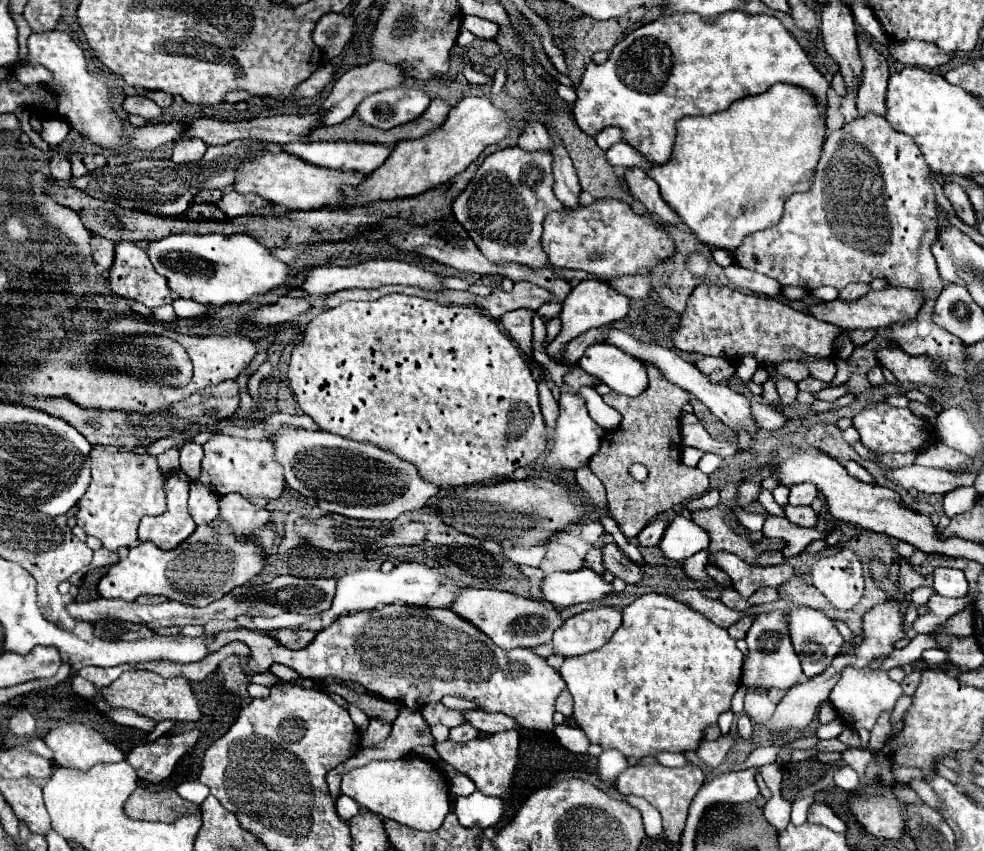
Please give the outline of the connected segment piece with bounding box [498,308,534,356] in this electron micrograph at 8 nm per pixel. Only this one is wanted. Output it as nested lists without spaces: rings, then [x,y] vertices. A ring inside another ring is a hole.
[[[520,308],[498,318],[498,322],[506,328],[506,332],[520,344],[522,352],[528,356],[532,350],[532,314],[532,310]]]

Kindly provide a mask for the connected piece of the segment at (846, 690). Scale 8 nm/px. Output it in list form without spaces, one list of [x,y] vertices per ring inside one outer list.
[[[846,666],[842,678],[838,680],[838,684],[834,686],[834,690],[830,692],[830,704],[836,708],[838,718],[852,730],[872,730],[874,724],[878,722],[882,712],[894,710],[896,700],[902,696],[902,686],[894,680],[890,680],[886,670],[880,668],[854,668],[854,666]]]

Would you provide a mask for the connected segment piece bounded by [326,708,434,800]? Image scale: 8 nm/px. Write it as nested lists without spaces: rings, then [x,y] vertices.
[[[402,708],[402,712],[398,714],[396,722],[392,724],[392,732],[390,732],[388,740],[384,740],[384,742],[382,742],[380,746],[376,746],[376,748],[359,749],[358,752],[350,758],[350,760],[342,762],[340,766],[332,768],[332,770],[326,774],[326,782],[330,782],[330,798],[332,798],[332,800],[336,800],[336,798],[340,796],[340,784],[342,777],[346,774],[346,772],[350,772],[352,768],[364,766],[372,762],[372,760],[396,760],[396,758],[404,758],[404,754],[410,754],[410,752],[412,752],[412,748],[422,746],[422,744],[424,744],[424,746],[432,746],[432,744],[434,744],[434,736],[430,734],[428,724],[424,722],[424,718],[422,718],[422,714],[420,714],[418,710]]]

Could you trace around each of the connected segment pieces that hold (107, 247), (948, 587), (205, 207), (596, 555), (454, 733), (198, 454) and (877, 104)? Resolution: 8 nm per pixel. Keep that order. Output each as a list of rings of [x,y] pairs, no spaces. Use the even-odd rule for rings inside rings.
[[[92,236],[92,242],[90,242],[90,248],[92,248],[92,258],[96,264],[104,266],[110,270],[112,268],[112,262],[114,262],[114,242],[102,238],[102,236]]]
[[[936,568],[934,570],[934,592],[942,596],[966,596],[968,594],[968,580],[964,572],[950,570],[950,568]]]
[[[192,204],[186,212],[186,218],[190,220],[224,220],[224,212],[216,208],[216,204]]]
[[[592,548],[592,550],[586,554],[586,558],[584,558],[584,566],[590,568],[590,570],[594,570],[594,572],[600,574],[600,576],[606,572],[604,566],[602,566],[602,552],[600,552],[598,548]]]
[[[468,722],[450,730],[450,740],[454,740],[454,742],[468,742],[468,740],[474,740],[476,736],[480,736],[480,732]]]
[[[188,443],[179,451],[180,468],[190,480],[197,480],[200,476],[201,461],[204,451],[201,445]]]
[[[864,32],[858,34],[858,50],[862,58],[862,82],[860,90],[856,96],[856,106],[858,114],[868,114],[876,112],[884,116],[886,106],[884,106],[884,94],[886,94],[886,84],[888,84],[888,64],[886,58],[870,46],[870,40],[864,36]]]

